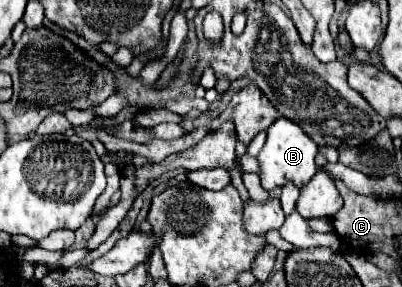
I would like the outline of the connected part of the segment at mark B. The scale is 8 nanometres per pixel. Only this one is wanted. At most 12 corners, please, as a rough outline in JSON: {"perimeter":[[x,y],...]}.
{"perimeter":[[291,120],[269,126],[257,154],[267,192],[317,172],[317,144]]}

